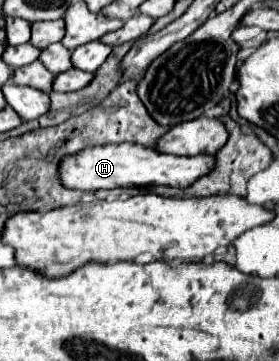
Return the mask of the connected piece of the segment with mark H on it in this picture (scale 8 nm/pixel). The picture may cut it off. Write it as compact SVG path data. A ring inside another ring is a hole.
M116 143L116 145L98 145L92 149L82 149L72 157L60 161L60 183L66 189L96 191L96 189L116 189L116 187L152 187L152 185L170 185L170 187L188 187L202 175L206 175L214 165L212 155L166 155L156 153L154 149L136 145L136 143Z

